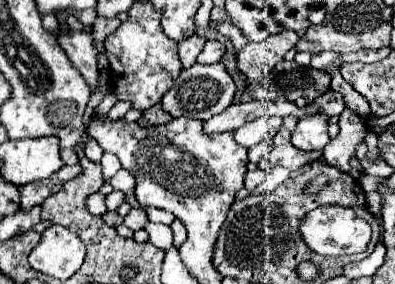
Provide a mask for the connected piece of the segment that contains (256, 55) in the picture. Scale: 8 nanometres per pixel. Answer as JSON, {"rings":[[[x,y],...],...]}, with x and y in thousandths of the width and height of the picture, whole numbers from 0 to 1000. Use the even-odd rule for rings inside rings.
{"rings":[[[716,109],[706,123],[686,123],[661,151],[625,151],[600,187],[600,236],[630,285],[635,342],[646,349],[694,352],[701,327],[661,306],[666,264],[684,254],[701,222],[716,208],[716,194],[747,165],[757,144],[757,123],[747,109]]]}

